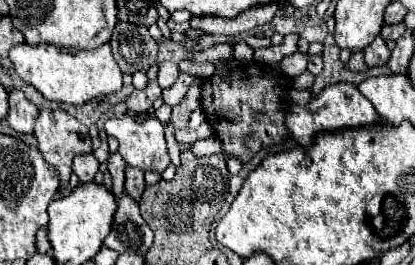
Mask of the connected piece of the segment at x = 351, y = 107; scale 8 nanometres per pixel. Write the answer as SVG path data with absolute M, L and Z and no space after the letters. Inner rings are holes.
M344 82L326 86L320 94L314 94L306 106L292 104L292 106L284 108L284 126L290 132L292 140L298 142L300 146L308 146L318 132L332 132L332 130L342 130L342 128L356 128L356 126L374 124L378 120L380 120L380 116L376 116L376 110L358 92L358 88L352 86L352 84L344 84Z

